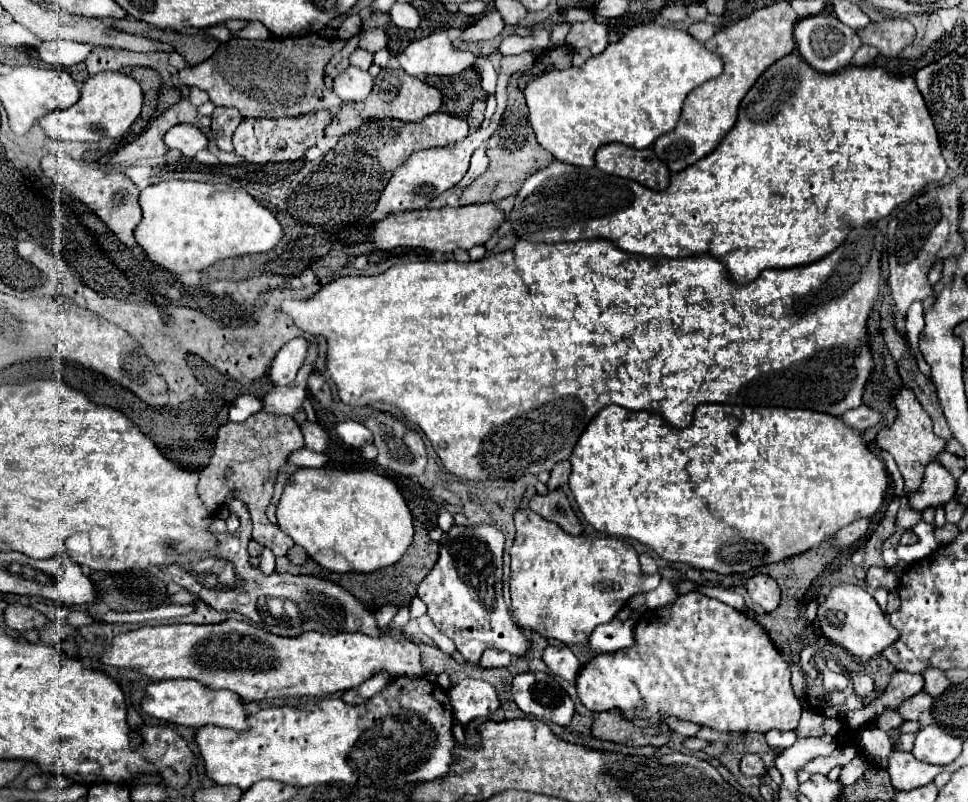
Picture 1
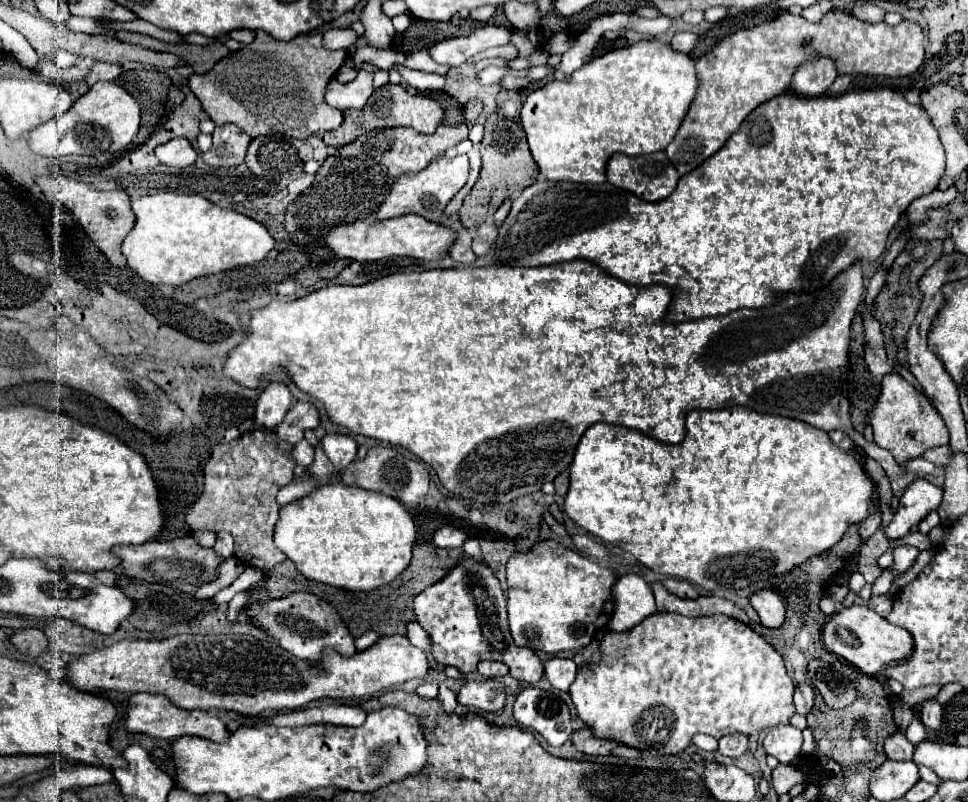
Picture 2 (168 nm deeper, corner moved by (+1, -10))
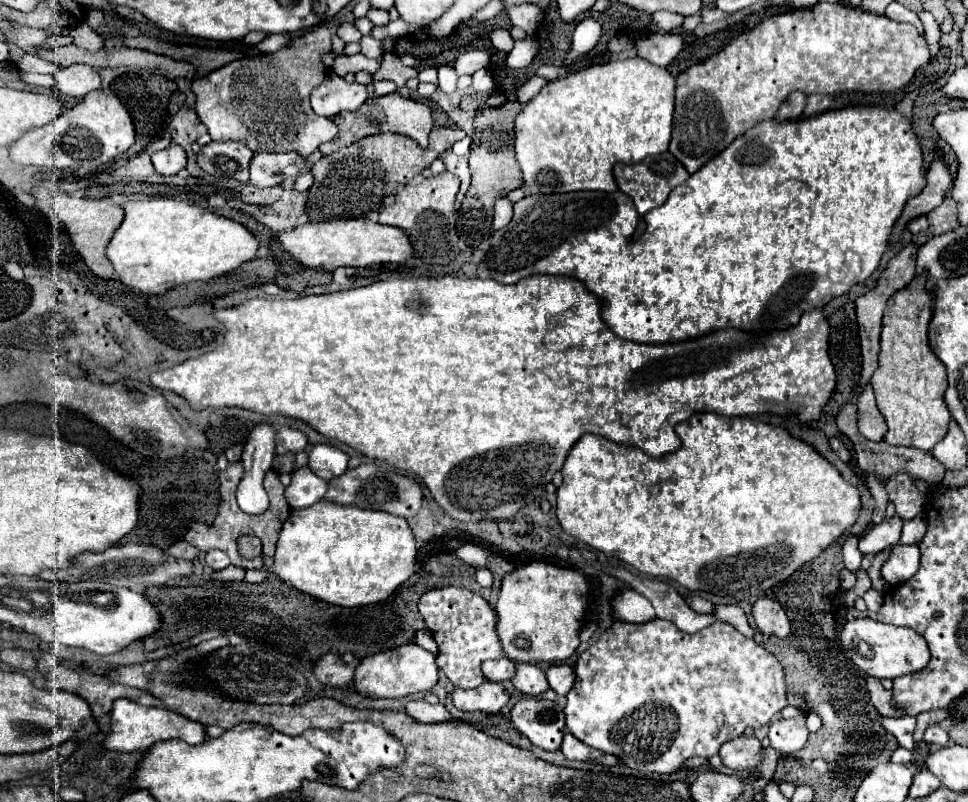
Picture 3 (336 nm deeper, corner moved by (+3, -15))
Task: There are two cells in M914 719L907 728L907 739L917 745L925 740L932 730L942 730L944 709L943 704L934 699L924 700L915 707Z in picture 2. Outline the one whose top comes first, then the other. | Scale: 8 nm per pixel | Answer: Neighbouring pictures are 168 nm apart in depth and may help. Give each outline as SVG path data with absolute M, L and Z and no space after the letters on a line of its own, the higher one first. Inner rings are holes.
M930 699L921 706L921 722L928 732L932 730L942 730L944 719L943 704Z
M924 700L915 707L914 719L912 719L907 728L906 737L913 745L919 744L920 741L925 740L929 736L928 729L926 729L921 722L921 706L927 701L928 700Z

